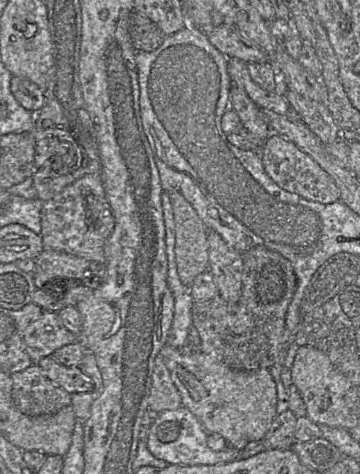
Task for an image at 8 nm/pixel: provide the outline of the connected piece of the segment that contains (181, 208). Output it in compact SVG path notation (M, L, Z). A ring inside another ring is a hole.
M177 190L168 192L175 222L175 257L177 272L181 282L191 287L195 278L208 270L208 229L198 216L196 210Z

